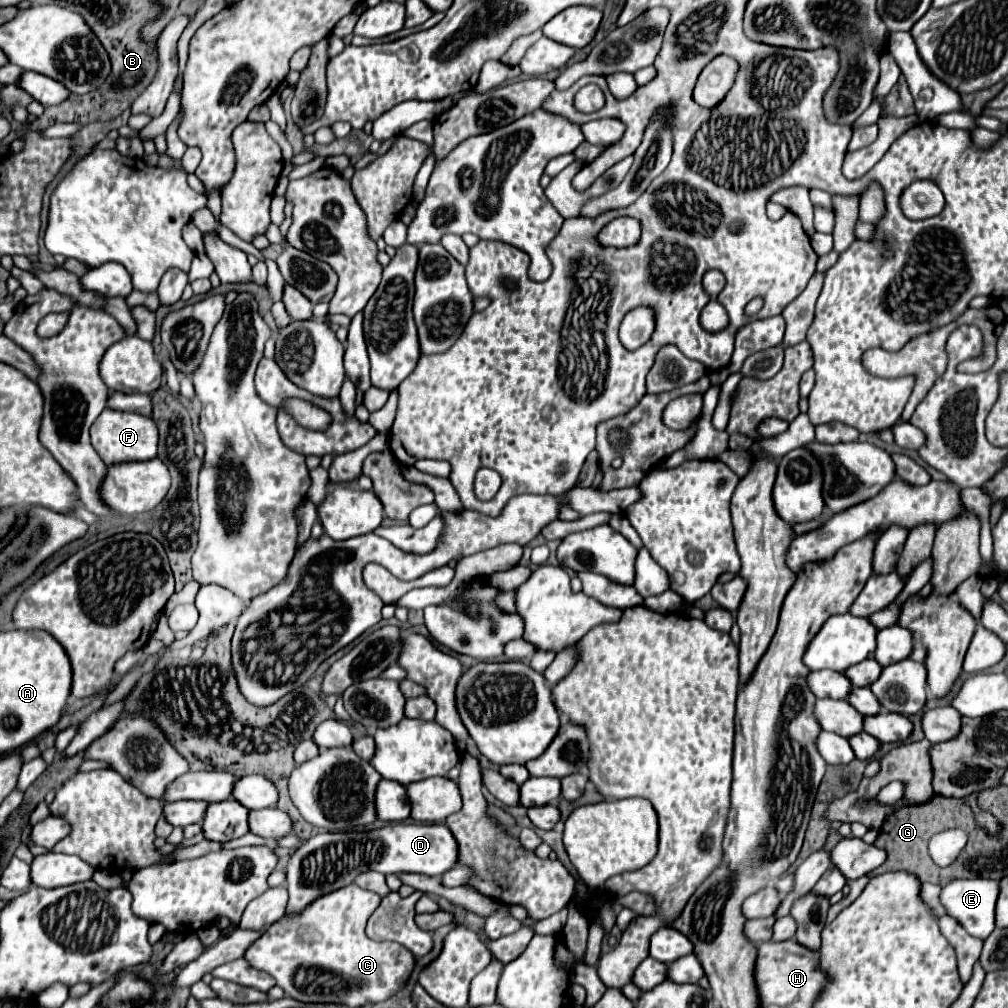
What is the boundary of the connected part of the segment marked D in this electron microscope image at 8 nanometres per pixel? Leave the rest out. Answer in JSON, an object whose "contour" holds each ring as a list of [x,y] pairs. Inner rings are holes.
{"contour":[[[392,823],[382,829],[372,831],[352,831],[352,833],[320,833],[308,839],[306,845],[294,851],[286,869],[286,887],[290,893],[286,911],[300,911],[304,903],[324,895],[326,891],[336,891],[338,887],[350,885],[354,877],[366,869],[380,873],[424,873],[424,875],[444,875],[454,865],[458,865],[458,843],[446,825],[428,823]]]}

